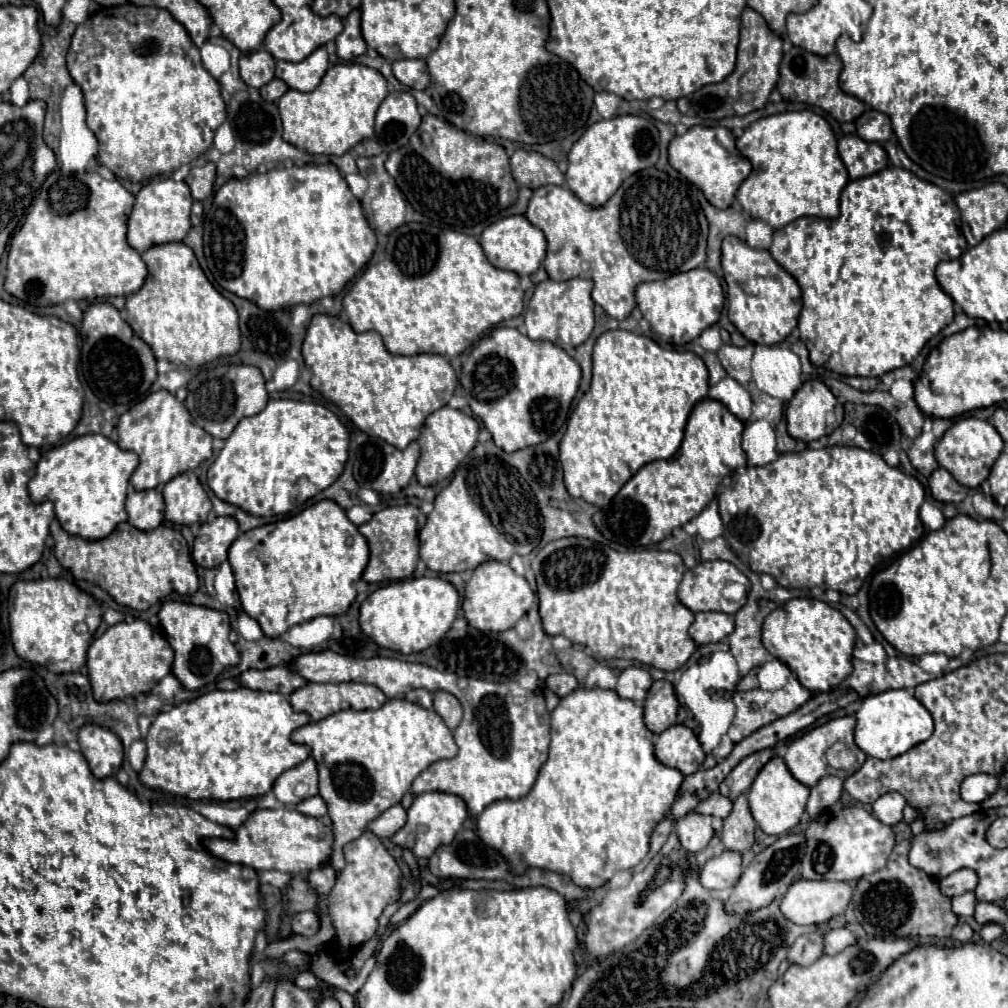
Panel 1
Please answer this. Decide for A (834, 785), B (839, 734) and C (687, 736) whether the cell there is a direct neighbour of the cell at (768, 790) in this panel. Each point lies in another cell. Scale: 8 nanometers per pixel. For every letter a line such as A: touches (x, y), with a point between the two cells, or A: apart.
A: touches (807, 799)
B: touches (792, 774)
C: apart

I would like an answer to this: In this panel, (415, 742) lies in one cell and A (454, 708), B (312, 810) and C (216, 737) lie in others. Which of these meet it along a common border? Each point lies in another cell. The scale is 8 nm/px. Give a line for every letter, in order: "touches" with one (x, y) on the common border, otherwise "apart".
A: touches (442, 720)
B: touches (325, 803)
C: touches (298, 743)

